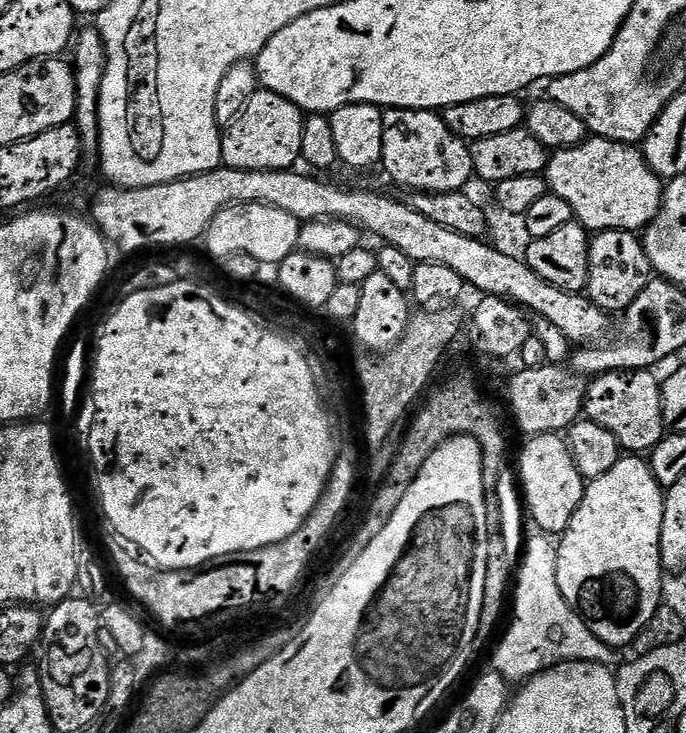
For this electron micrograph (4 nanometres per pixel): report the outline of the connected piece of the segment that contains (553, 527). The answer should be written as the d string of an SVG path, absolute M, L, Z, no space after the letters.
M551 432L541 436L529 436L523 441L524 449L520 452L520 480L524 483L524 500L528 503L528 512L532 520L537 524L539 531L544 534L562 534L568 528L570 518L578 510L578 506L584 497L586 481L570 450L568 441L563 435Z

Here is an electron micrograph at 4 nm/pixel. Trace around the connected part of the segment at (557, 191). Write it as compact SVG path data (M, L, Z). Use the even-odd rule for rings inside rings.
M585 139L573 148L561 148L551 153L546 169L546 179L551 195L562 198L570 206L572 215L589 233L634 232L639 233L652 223L664 201L665 185L656 171L644 161L643 151L630 144L619 144L613 140Z

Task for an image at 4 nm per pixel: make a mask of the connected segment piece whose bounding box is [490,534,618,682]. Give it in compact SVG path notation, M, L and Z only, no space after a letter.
M535 535L529 538L528 553L524 561L518 564L518 575L514 580L516 605L510 608L512 625L492 656L491 671L509 682L527 682L539 672L545 672L562 662L615 665L617 649L593 634L584 619L568 605L566 598L562 598L562 590L558 590L557 545L553 541L551 544L547 535Z

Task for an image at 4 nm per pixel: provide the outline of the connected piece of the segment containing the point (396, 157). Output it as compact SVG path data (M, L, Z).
M390 108L382 122L382 169L404 190L458 192L473 179L472 149L446 126L443 115L431 108Z

